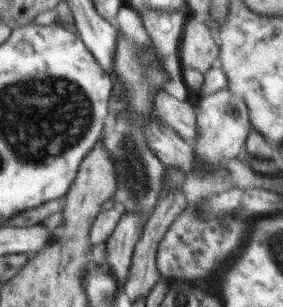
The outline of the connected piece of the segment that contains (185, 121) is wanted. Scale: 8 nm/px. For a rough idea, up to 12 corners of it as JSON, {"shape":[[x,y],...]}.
{"shape":[[163,89],[153,113],[185,141],[198,139],[196,113],[187,100]]}

